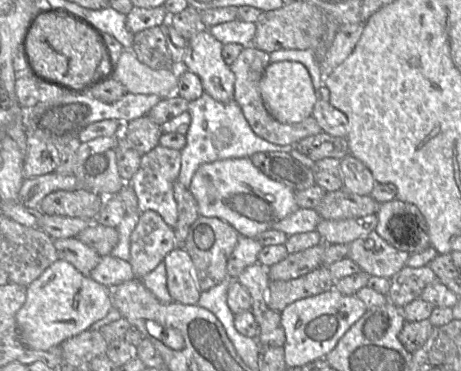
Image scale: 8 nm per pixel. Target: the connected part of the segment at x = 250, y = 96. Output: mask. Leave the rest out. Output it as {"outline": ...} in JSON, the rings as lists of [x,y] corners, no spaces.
{"outline":[[[251,46],[244,48],[237,59],[230,65],[230,69],[235,76],[233,99],[240,106],[253,132],[276,145],[295,144],[308,136],[321,133],[322,129],[313,116],[309,116],[299,123],[285,124],[277,121],[269,114],[260,94],[260,81],[270,63],[269,53]]]}

